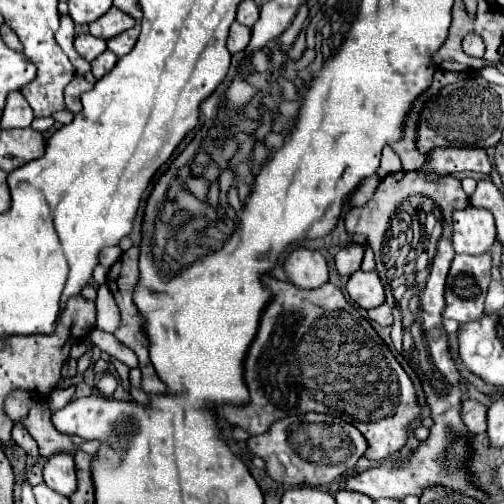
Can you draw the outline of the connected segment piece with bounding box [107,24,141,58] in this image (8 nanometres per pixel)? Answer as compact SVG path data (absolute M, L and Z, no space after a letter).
M137 24L137 26L133 26L131 30L117 34L115 38L107 40L107 48L109 48L111 52L115 52L119 58L121 58L121 56L125 56L125 54L129 54L129 52L133 50L133 46L135 46L135 42L137 42L137 38L139 38L139 30L141 30L141 26Z

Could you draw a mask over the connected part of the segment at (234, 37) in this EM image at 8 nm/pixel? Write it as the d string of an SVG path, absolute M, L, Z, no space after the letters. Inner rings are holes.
M233 24L231 26L231 34L229 34L229 40L227 40L227 48L231 54L237 54L241 50L245 50L245 46L249 44L251 40L251 30L249 28L243 28L243 24Z

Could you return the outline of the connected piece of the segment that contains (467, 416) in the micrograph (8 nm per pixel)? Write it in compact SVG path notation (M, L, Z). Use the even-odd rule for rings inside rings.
M463 400L461 418L463 418L463 422L471 434L483 434L485 432L485 428L487 428L485 414L487 414L487 408L483 404L473 402L473 400Z

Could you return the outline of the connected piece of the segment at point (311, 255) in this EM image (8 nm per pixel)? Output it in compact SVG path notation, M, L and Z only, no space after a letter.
M295 248L287 258L285 258L285 274L287 278L299 286L299 288L319 288L321 284L327 282L329 270L325 258L317 250L309 248Z

